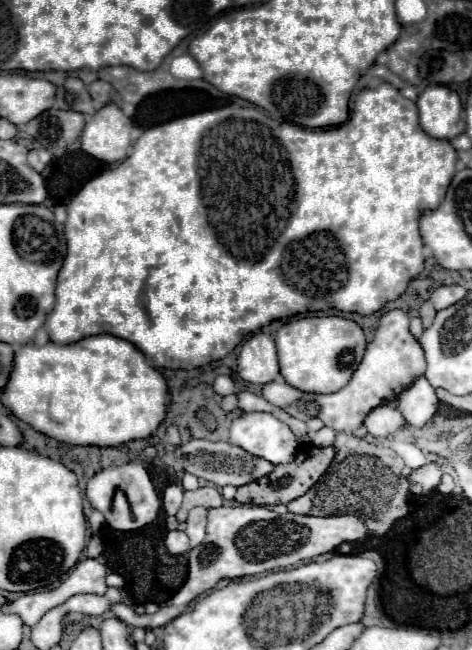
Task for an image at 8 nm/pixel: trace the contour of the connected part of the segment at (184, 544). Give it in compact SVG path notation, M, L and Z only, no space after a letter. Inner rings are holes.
M170 531L166 535L166 549L170 555L182 555L186 551L190 551L190 543L188 543L188 535L184 531Z

